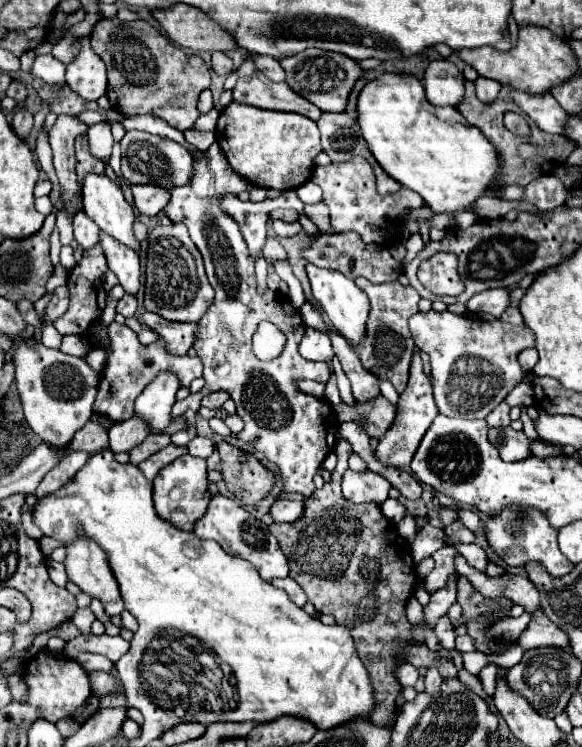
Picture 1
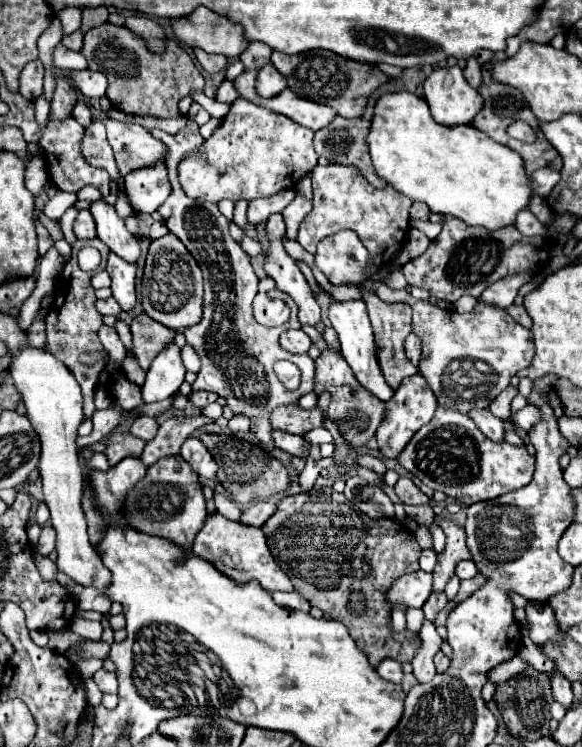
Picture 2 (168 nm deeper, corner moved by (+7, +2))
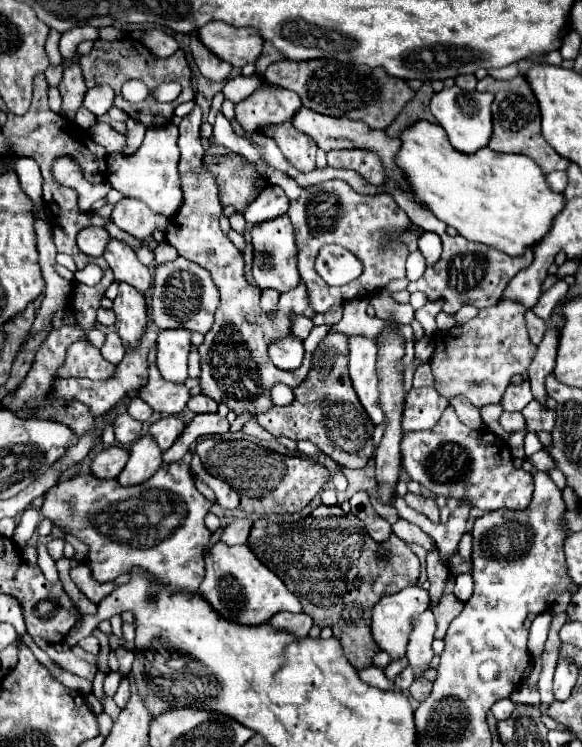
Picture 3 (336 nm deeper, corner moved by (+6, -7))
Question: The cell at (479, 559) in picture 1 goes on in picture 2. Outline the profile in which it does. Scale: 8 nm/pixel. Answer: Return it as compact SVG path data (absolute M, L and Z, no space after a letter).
M463 560L458 563L455 569L455 574L462 579L470 579L470 577L474 577L478 573L478 569L476 569L476 565L472 560Z

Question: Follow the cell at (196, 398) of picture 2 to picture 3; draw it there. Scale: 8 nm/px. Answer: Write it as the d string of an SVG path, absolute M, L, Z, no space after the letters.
M205 394L191 396L187 402L187 408L193 410L195 414L205 414L205 412L217 412L217 402L213 398L207 398Z

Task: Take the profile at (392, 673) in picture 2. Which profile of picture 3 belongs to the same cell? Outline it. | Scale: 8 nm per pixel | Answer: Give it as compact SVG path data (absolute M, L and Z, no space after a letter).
M369 666L369 668L363 668L363 670L357 670L359 678L365 682L365 684L371 684L375 688L381 688L381 690L393 690L395 684L391 680L385 678L383 670L381 668L375 668L375 666Z

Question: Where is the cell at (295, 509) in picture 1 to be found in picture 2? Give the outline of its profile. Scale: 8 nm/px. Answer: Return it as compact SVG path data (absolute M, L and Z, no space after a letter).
M258 501L258 503L252 503L248 509L242 511L240 521L242 521L242 523L248 523L248 525L262 527L262 525L274 515L274 509L276 509L276 503L272 503L272 501Z

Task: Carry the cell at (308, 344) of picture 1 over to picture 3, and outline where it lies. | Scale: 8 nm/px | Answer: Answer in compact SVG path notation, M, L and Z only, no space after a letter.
M293 336L277 338L269 346L269 358L281 370L295 370L303 360L303 342Z

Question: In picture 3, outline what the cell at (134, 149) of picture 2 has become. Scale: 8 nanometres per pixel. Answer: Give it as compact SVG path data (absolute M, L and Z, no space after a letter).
M95 122L89 130L91 130L93 142L101 144L107 152L121 152L125 148L125 136L119 134L119 132L115 132L109 124Z

